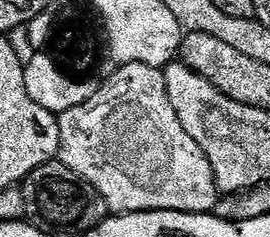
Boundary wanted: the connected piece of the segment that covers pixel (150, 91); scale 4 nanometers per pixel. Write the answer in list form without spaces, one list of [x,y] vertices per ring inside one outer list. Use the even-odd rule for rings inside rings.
[[[132,62],[120,65],[95,96],[78,107],[59,116],[61,123],[61,149],[59,161],[67,164],[71,172],[79,172],[83,180],[95,184],[114,215],[134,214],[148,210],[174,210],[188,214],[208,214],[216,211],[216,174],[212,164],[199,146],[187,134],[168,98],[165,75],[156,66]]]

